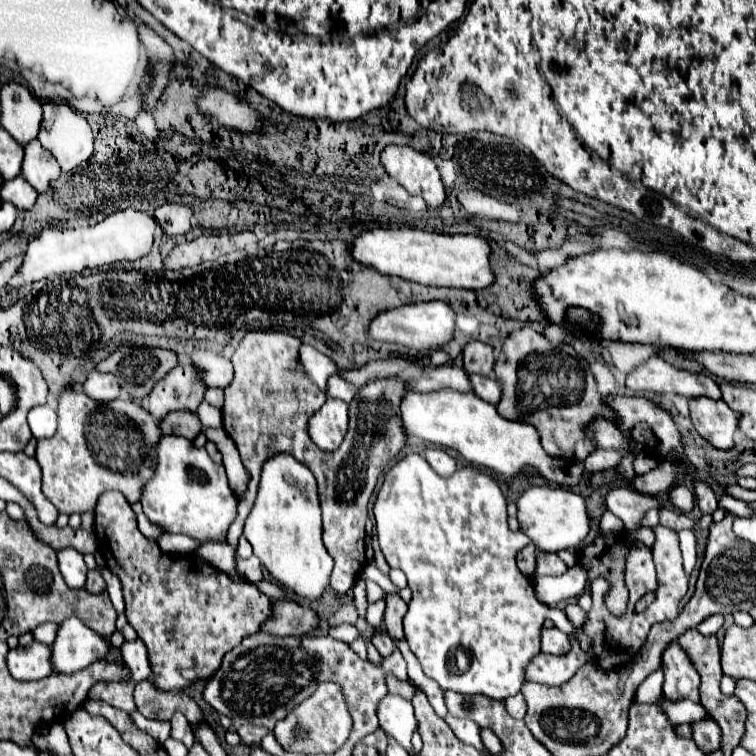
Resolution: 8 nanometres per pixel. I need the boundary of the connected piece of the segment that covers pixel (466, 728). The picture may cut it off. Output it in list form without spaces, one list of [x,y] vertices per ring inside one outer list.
[[[446,716],[444,718],[446,724],[450,726],[450,730],[466,744],[478,748],[478,750],[484,750],[482,746],[482,740],[480,740],[480,728],[472,722],[472,720],[460,720],[460,718],[454,718],[454,716]]]

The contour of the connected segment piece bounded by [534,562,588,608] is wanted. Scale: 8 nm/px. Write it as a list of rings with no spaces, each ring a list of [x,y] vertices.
[[[576,562],[572,568],[568,568],[568,572],[564,572],[562,576],[536,576],[534,578],[534,588],[536,588],[536,596],[540,598],[542,604],[554,608],[560,606],[562,600],[580,596],[584,592],[588,584],[588,570]]]

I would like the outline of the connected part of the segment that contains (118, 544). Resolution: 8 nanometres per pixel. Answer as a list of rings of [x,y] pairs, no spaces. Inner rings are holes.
[[[106,492],[100,496],[94,510],[94,532],[98,540],[98,552],[104,556],[108,568],[120,578],[126,600],[126,618],[144,640],[148,648],[148,658],[152,672],[156,674],[154,684],[160,690],[182,690],[194,680],[208,680],[218,668],[226,652],[230,652],[244,636],[260,632],[260,624],[272,616],[272,602],[264,596],[258,586],[246,580],[230,580],[230,576],[214,566],[206,566],[198,556],[180,556],[164,554],[154,540],[148,540],[140,534],[136,514],[132,512],[128,500],[120,492]],[[182,670],[194,672],[194,678],[188,680],[182,676]]]

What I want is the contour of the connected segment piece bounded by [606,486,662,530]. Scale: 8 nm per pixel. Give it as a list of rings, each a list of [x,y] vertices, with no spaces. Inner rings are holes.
[[[610,488],[606,494],[606,506],[614,512],[626,530],[638,530],[642,518],[650,508],[662,508],[662,502],[654,496],[642,494],[634,488]]]

